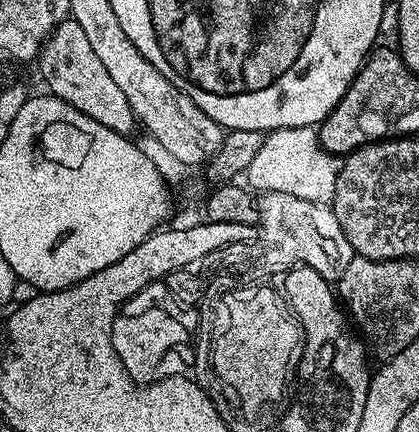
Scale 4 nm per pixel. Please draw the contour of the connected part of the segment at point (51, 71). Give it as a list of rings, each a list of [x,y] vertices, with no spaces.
[[[63,20],[51,31],[37,57],[38,64],[39,72],[47,83],[46,91],[50,95],[69,102],[69,106],[93,118],[93,122],[101,122],[101,126],[109,126],[109,130],[122,136],[130,137],[131,131],[137,128],[135,115],[125,99],[124,92],[105,71],[105,65],[98,60],[93,46],[76,20]]]

